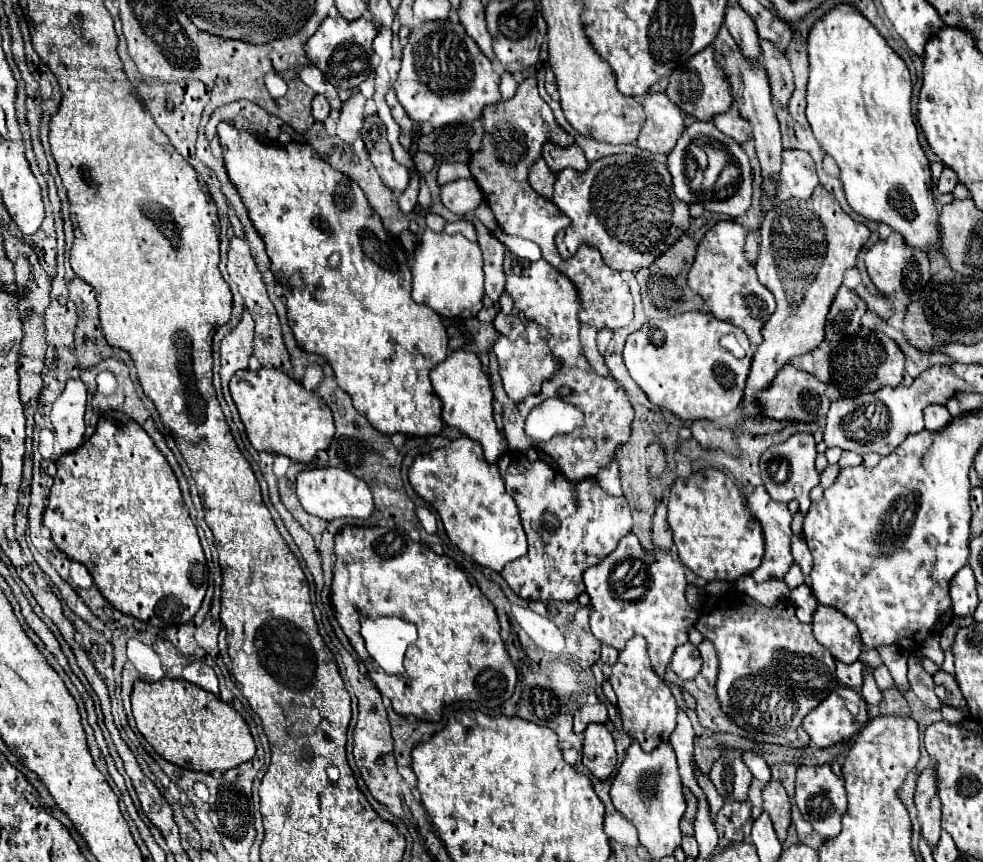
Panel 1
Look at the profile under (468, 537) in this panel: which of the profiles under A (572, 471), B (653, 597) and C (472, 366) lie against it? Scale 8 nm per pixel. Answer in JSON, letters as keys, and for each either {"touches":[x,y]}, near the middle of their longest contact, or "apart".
{"A":"apart","B":"apart","C":{"touches":[481,448]}}

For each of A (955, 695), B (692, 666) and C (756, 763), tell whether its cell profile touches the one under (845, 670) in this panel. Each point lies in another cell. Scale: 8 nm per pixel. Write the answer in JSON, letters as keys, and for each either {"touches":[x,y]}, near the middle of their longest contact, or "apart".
{"A":"apart","B":"apart","C":"apart"}

